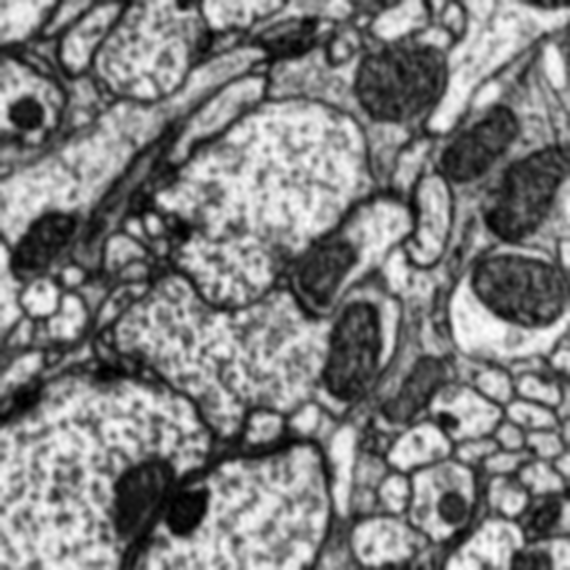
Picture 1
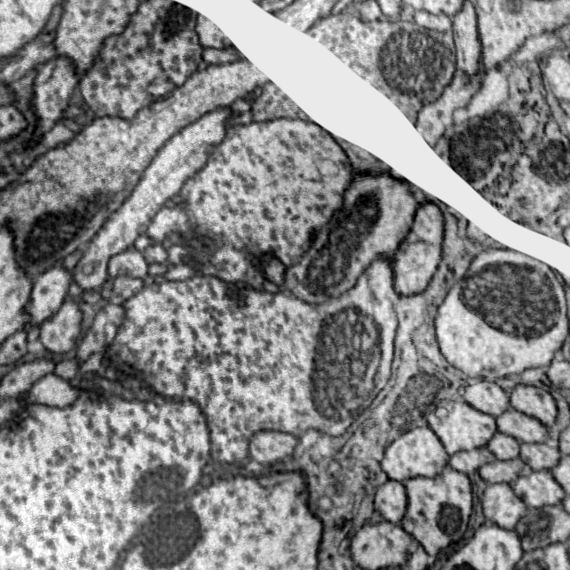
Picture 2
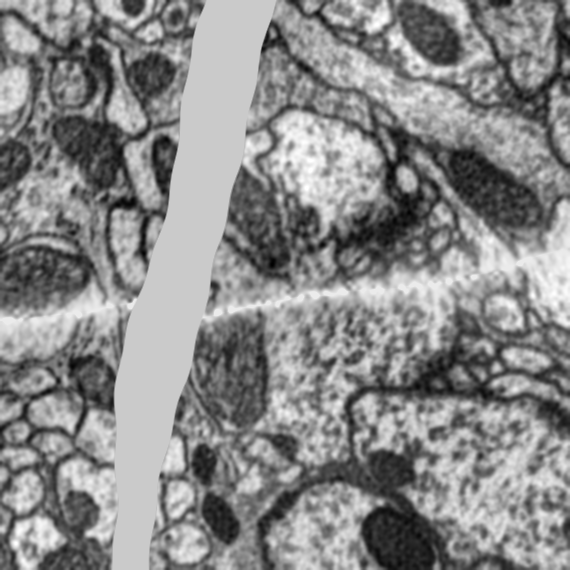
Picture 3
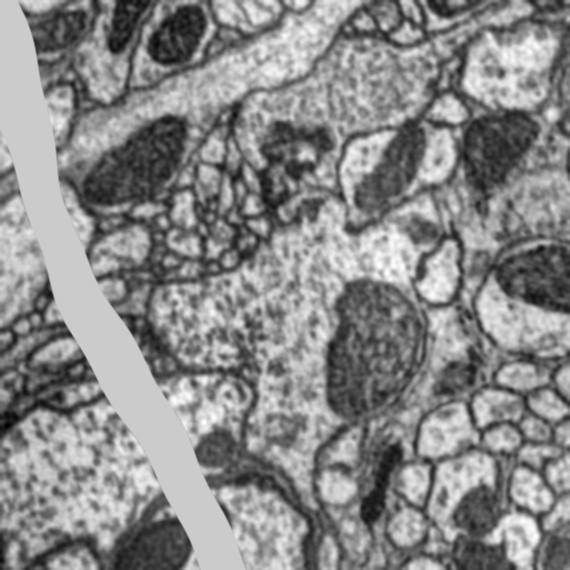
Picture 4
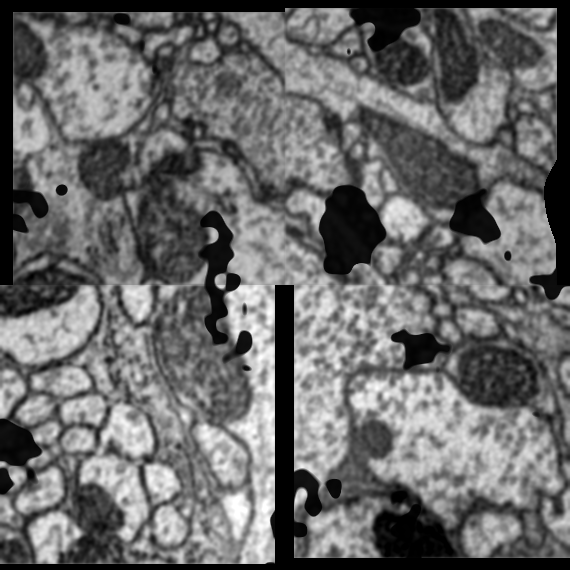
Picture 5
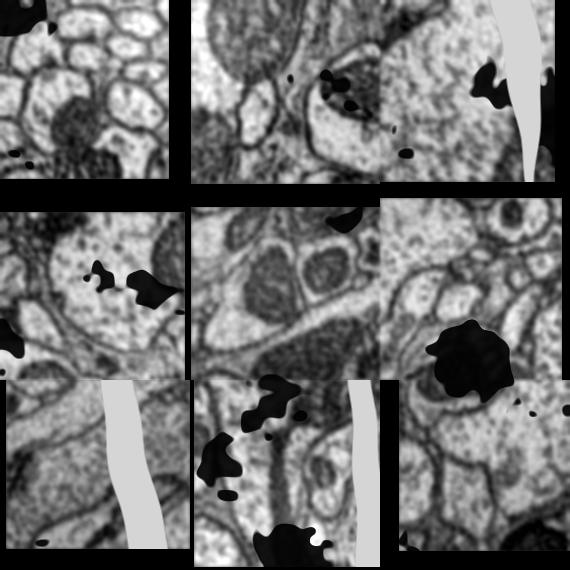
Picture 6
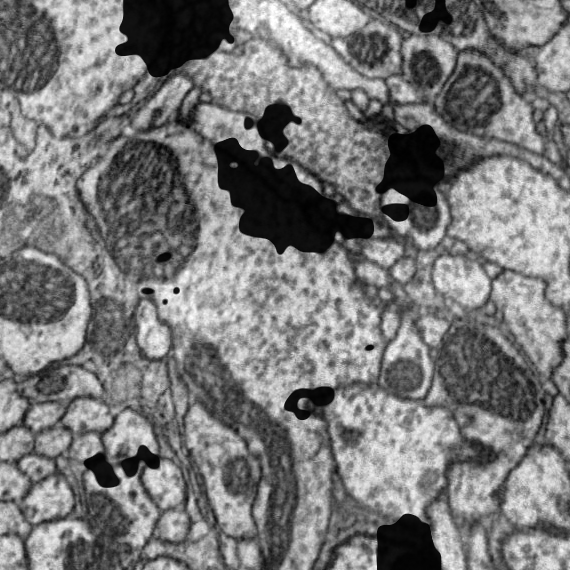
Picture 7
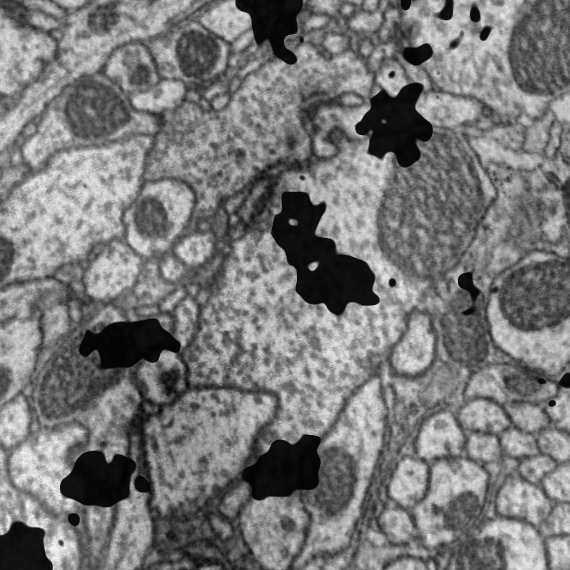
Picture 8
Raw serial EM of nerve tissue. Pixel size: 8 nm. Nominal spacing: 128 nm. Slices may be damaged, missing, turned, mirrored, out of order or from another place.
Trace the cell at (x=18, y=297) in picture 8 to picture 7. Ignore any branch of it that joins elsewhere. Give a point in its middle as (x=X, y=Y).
(x=538, y=326)

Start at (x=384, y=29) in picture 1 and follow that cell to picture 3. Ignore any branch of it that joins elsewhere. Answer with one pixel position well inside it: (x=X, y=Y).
(x=130, y=7)

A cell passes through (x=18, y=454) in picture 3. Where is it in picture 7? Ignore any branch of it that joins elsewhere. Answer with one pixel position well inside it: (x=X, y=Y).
(x=36, y=468)

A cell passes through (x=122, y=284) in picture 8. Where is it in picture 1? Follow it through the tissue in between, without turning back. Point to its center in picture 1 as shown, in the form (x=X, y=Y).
(x=66, y=326)

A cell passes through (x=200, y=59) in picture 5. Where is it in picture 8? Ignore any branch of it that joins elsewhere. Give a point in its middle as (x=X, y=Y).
(x=335, y=44)

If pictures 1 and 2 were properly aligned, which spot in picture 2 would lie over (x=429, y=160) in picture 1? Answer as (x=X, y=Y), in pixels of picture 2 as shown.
(x=438, y=146)

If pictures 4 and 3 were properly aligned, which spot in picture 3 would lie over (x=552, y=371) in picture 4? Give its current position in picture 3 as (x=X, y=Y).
(x=2, y=377)

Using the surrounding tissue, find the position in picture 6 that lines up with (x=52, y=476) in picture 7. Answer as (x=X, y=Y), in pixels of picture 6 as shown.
(x=130, y=83)

